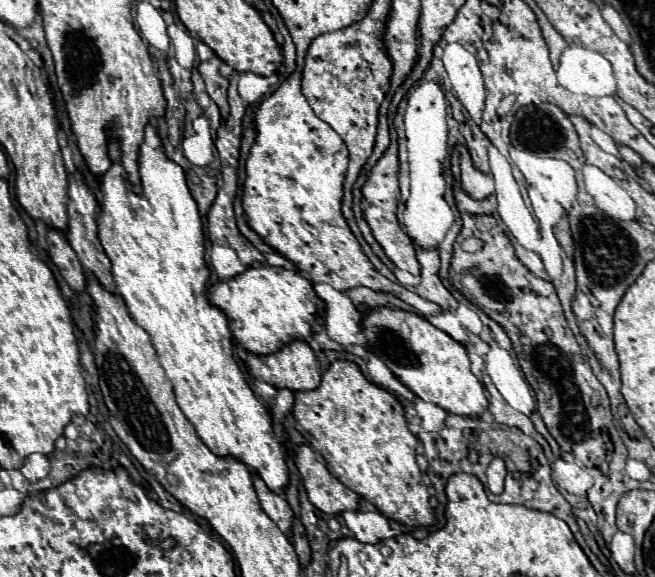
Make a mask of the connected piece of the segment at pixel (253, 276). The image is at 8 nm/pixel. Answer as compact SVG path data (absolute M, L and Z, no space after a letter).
M268 264L246 268L242 274L230 280L222 280L210 286L208 300L226 314L234 338L248 352L260 356L272 354L294 340L306 340L312 334L312 322L318 314L318 302L322 302L322 298L314 292L312 282L300 272L274 268Z

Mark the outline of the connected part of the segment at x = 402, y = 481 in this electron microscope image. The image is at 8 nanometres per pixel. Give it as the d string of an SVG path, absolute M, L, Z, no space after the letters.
M334 360L322 374L322 382L316 390L294 392L292 414L296 420L296 430L306 438L314 452L324 456L328 472L336 476L346 488L372 502L388 520L396 520L408 528L432 526L438 522L434 508L430 506L430 494L424 476L416 464L418 438L408 430L404 406L392 392L370 382L354 362Z

